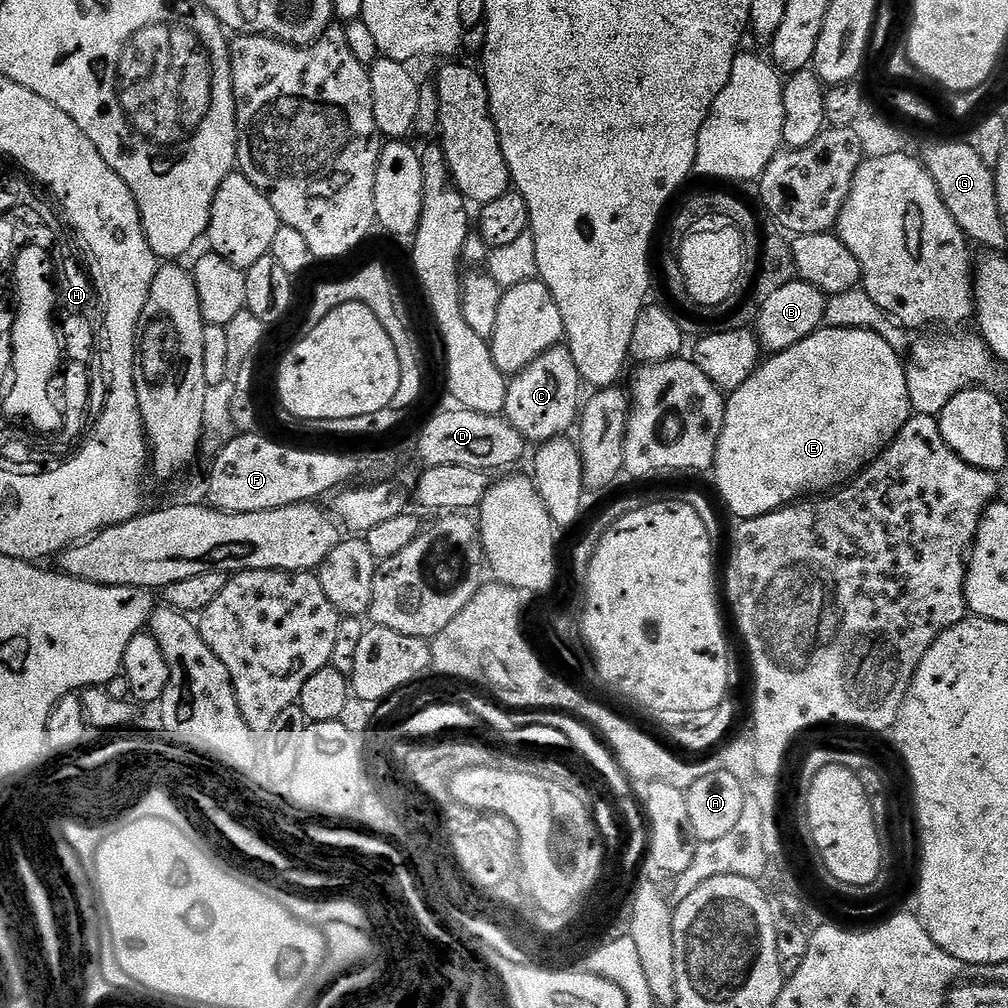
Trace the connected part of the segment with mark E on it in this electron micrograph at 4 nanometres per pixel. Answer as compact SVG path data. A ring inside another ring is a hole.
M821 326L814 334L802 338L798 346L790 346L790 350L769 355L757 367L756 372L738 390L734 390L727 397L724 405L724 425L716 451L716 488L724 499L724 504L740 520L749 520L762 514L770 514L774 510L797 503L809 494L820 494L825 490L836 490L847 485L849 481L860 475L869 464L874 463L881 456L888 445L896 439L896 435L906 426L906 422L914 415L910 394L906 386L906 367L902 356L895 353L878 333L868 329L836 329Z

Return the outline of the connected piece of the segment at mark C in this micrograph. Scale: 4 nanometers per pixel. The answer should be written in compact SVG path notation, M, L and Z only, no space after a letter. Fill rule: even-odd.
M567 346L551 348L508 380L502 415L529 445L545 444L550 439L573 431L582 408L580 388L582 381L570 349Z

